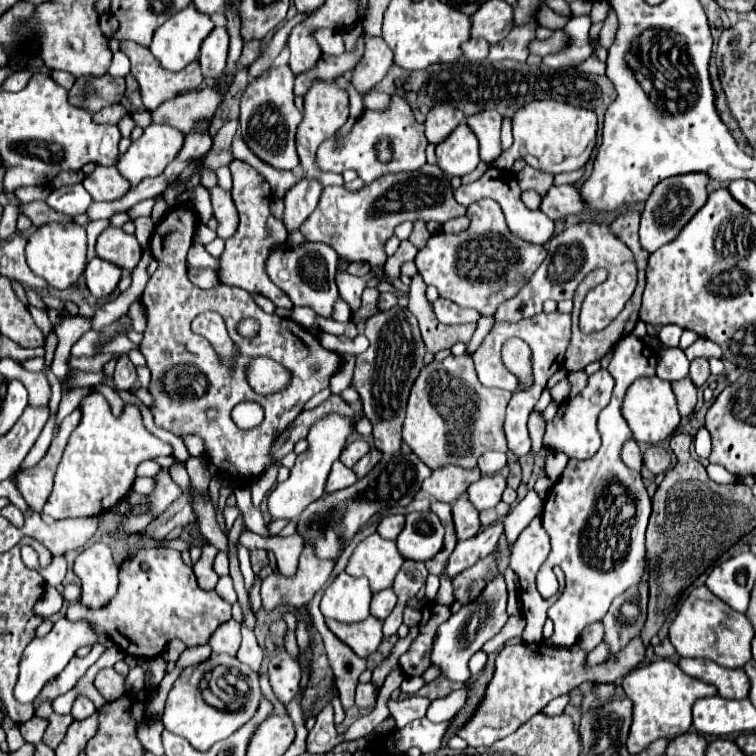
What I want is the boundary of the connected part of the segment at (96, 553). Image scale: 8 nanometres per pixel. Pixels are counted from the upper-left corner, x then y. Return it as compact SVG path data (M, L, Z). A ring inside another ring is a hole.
M97 542L83 550L73 572L81 582L81 602L89 608L99 608L117 592L117 564L111 558L109 546Z

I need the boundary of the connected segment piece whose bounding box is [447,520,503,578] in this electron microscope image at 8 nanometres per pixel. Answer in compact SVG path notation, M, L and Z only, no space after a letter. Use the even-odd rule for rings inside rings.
M503 520L483 528L477 536L473 536L471 540L463 540L457 542L457 548L453 550L449 564L447 564L447 574L449 578L453 578L455 574L459 574L461 570L473 566L479 558L489 556L489 552L495 548L499 536L503 534Z

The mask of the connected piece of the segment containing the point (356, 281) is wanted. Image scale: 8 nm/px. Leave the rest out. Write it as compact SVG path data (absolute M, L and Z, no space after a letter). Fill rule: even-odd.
M337 270L335 280L337 280L339 294L341 294L341 298L343 298L345 302L351 304L349 308L353 308L353 312L359 309L359 304L361 304L361 294L363 294L365 282L367 282L369 278L373 278L373 276L369 274L367 278L359 278L359 276L351 276L351 274L345 274L345 272Z

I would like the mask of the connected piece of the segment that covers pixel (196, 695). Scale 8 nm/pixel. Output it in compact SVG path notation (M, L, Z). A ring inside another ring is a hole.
M213 656L211 660L203 662L203 664L197 664L193 668L185 668L183 674L175 680L171 692L169 692L169 698L167 698L167 704L165 704L165 712L163 712L163 726L177 734L177 736L183 736L195 750L199 752L205 752L209 750L215 742L221 742L225 738L229 738L231 734L235 734L245 722L249 722L253 716L255 716L255 710L261 702L261 688L259 688L259 676L253 674L247 666L245 666L245 678L249 680L249 692L247 702L244 705L245 710L243 712L221 712L221 710L215 710L213 706L209 706L203 698L201 698L201 690L199 690L199 682L205 674L205 668L213 666L213 664L219 664L221 656Z

